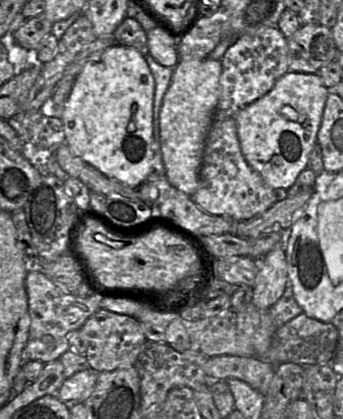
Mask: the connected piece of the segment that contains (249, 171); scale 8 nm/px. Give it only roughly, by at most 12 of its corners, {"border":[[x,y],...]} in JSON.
{"border":[[278,27],[225,52],[220,97],[191,199],[253,218],[287,196],[245,160],[238,113],[288,67]]}

